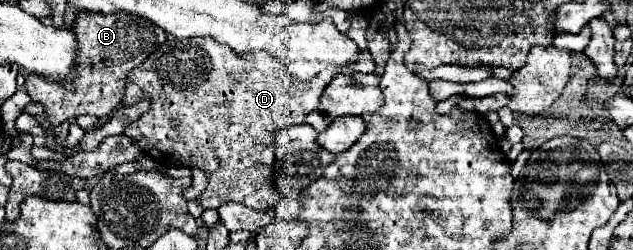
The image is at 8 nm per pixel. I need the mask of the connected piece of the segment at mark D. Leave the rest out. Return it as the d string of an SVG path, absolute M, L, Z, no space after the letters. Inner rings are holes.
M210 36L176 40L168 38L156 52L152 52L140 66L136 66L126 84L122 104L134 104L148 96L152 100L150 110L136 122L128 124L124 134L140 144L142 152L152 156L160 166L164 160L170 165L202 168L208 174L208 188L196 200L202 208L220 208L226 202L242 202L254 210L276 208L284 196L274 186L274 152L276 132L290 124L304 124L304 120L320 102L320 96L328 82L341 73L327 68L310 82L300 82L288 76L286 68L268 52L254 52L236 56L226 44L212 40Z

